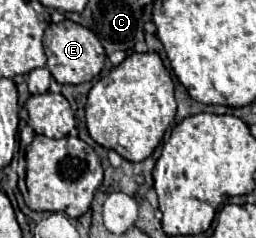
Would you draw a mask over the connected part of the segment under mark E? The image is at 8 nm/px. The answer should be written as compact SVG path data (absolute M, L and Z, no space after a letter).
M74 21L50 23L46 29L44 47L46 47L46 57L48 57L46 67L50 69L52 77L62 85L78 85L78 83L92 81L94 77L100 75L100 71L104 69L104 63L106 63L106 53L104 53L102 43L98 41L98 37L90 29L86 29Z

